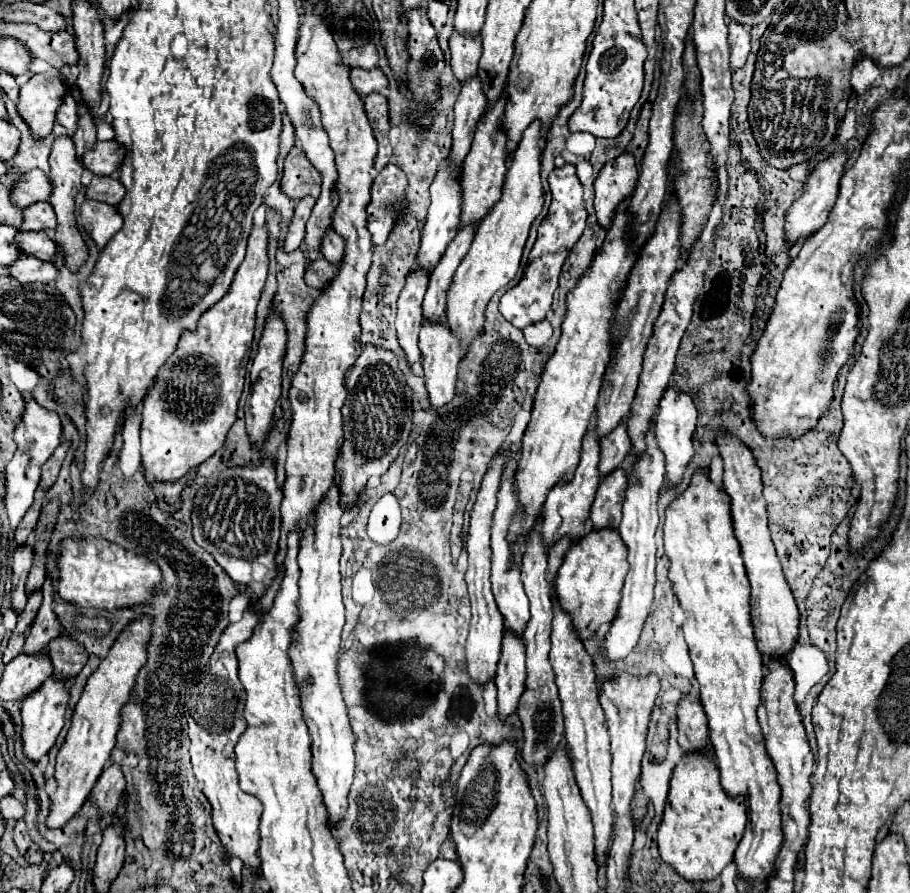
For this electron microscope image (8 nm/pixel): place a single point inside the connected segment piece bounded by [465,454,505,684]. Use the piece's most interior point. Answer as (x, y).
(484, 642)

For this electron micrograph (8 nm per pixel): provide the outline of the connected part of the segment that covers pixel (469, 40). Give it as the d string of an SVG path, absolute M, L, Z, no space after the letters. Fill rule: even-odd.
M453 32L449 38L451 48L451 68L455 76L463 82L469 76L477 74L477 64L481 58L481 36L469 36L461 32Z

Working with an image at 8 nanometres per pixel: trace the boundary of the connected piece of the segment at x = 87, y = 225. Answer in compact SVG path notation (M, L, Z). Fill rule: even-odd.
M87 198L81 206L81 226L89 232L89 236L97 242L97 246L105 246L113 234L121 228L123 216L115 206L109 206L99 200Z

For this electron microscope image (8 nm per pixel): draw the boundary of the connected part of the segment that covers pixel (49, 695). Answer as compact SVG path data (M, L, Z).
M49 676L37 690L33 690L29 696L25 696L21 704L21 716L23 716L23 750L31 760L39 760L45 752L51 750L55 744L61 728L63 728L63 716L65 708L69 704L69 684L65 678Z

